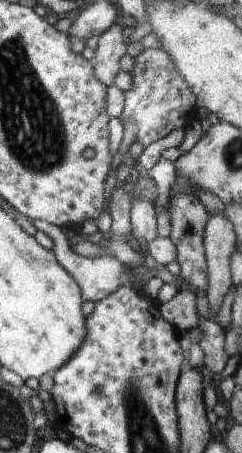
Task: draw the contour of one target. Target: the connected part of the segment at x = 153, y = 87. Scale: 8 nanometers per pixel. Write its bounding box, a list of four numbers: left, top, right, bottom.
[119,48,199,148]

